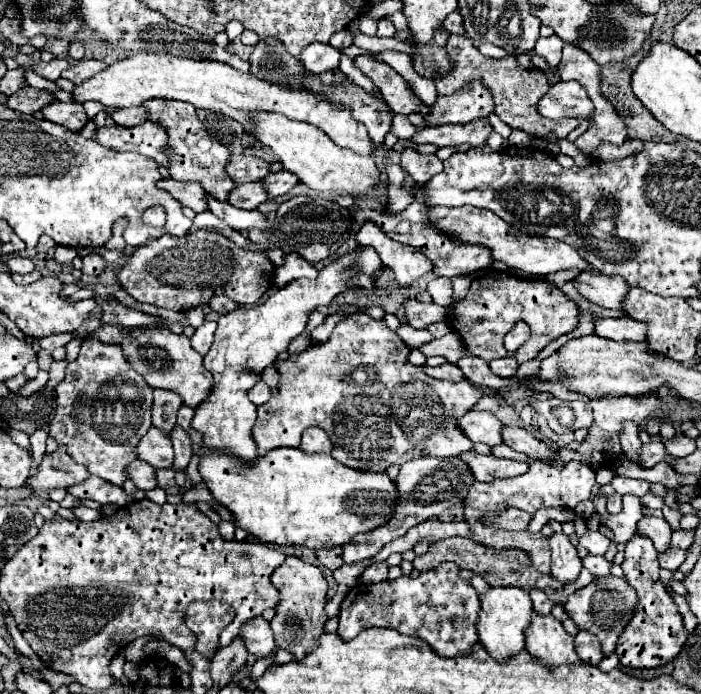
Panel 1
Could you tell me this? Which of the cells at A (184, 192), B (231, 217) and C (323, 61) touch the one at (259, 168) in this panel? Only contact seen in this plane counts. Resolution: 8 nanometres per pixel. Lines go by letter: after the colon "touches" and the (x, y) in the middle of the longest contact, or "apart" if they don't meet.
A: apart
B: apart
C: apart

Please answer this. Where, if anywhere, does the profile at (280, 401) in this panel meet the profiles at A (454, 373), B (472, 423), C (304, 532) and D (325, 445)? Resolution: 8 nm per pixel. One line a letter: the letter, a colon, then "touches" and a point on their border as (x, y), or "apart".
A: touches (440, 378)
B: touches (462, 428)
C: touches (355, 468)
D: touches (320, 428)

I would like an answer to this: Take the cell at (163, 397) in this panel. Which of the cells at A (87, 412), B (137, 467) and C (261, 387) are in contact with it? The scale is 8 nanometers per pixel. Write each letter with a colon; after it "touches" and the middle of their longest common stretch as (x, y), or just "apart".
A: touches (151, 407)
B: apart
C: apart

